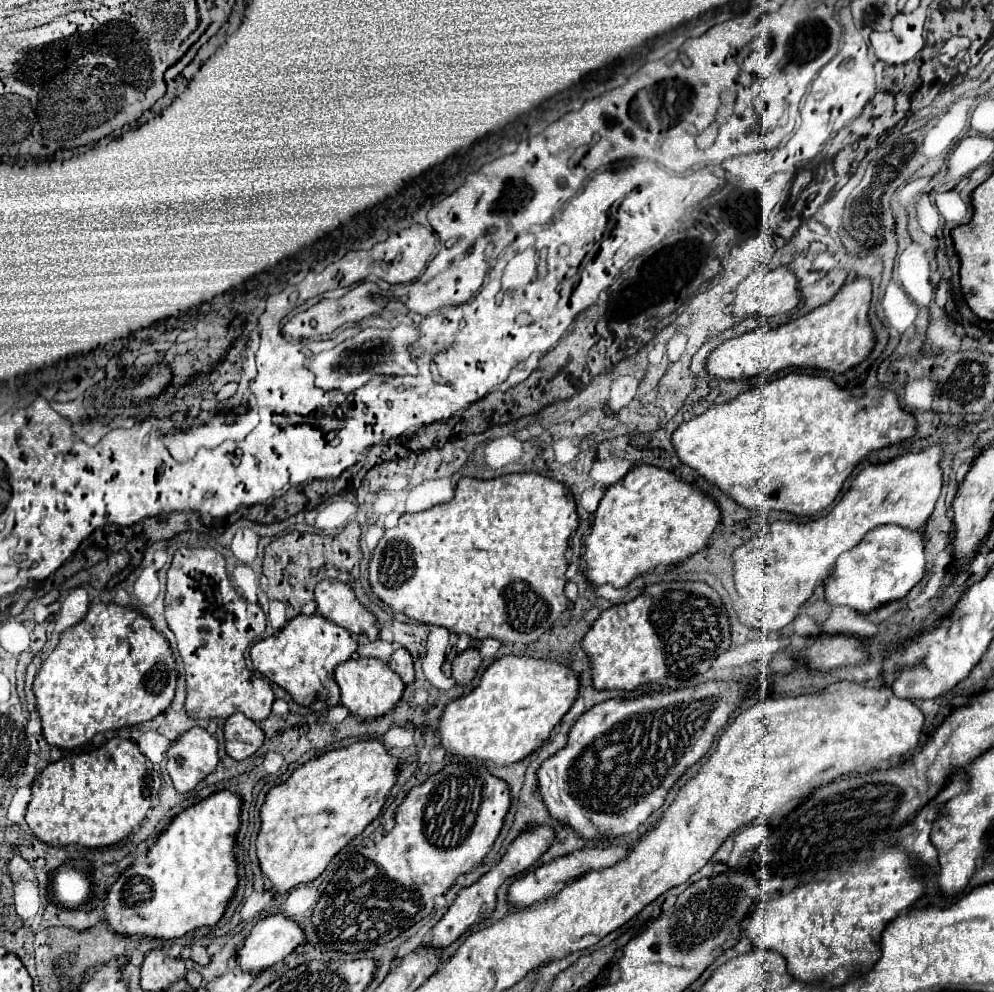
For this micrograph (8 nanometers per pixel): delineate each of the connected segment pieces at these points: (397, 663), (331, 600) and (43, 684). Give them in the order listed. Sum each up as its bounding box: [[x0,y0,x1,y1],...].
[[388,648,414,684],[314,580,378,640],[34,604,176,750]]

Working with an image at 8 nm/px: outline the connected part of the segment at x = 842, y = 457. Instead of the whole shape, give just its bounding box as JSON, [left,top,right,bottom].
[672,372,916,516]

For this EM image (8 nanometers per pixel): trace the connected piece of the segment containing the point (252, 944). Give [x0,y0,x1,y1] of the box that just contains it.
[238,914,304,972]

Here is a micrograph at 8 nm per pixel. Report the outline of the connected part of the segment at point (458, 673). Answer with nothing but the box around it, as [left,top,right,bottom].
[452,648,480,684]

